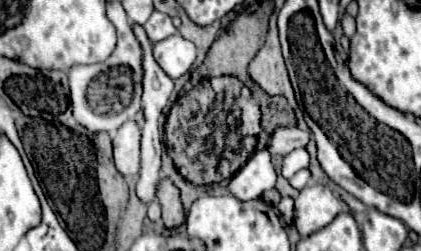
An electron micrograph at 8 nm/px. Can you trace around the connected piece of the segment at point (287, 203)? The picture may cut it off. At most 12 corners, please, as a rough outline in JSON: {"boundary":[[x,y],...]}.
{"boundary":[[281,198],[279,208],[287,224],[293,222],[293,198]]}

